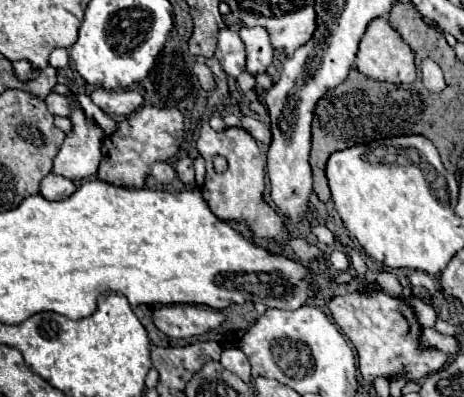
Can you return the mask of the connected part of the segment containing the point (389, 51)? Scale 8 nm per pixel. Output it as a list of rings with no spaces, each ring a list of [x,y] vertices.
[[[375,18],[371,26],[367,26],[361,42],[359,42],[359,52],[355,66],[359,72],[373,80],[385,80],[393,84],[407,84],[415,82],[417,78],[417,68],[415,68],[415,54],[411,54],[411,46],[403,42],[403,36],[385,20],[385,18]]]

